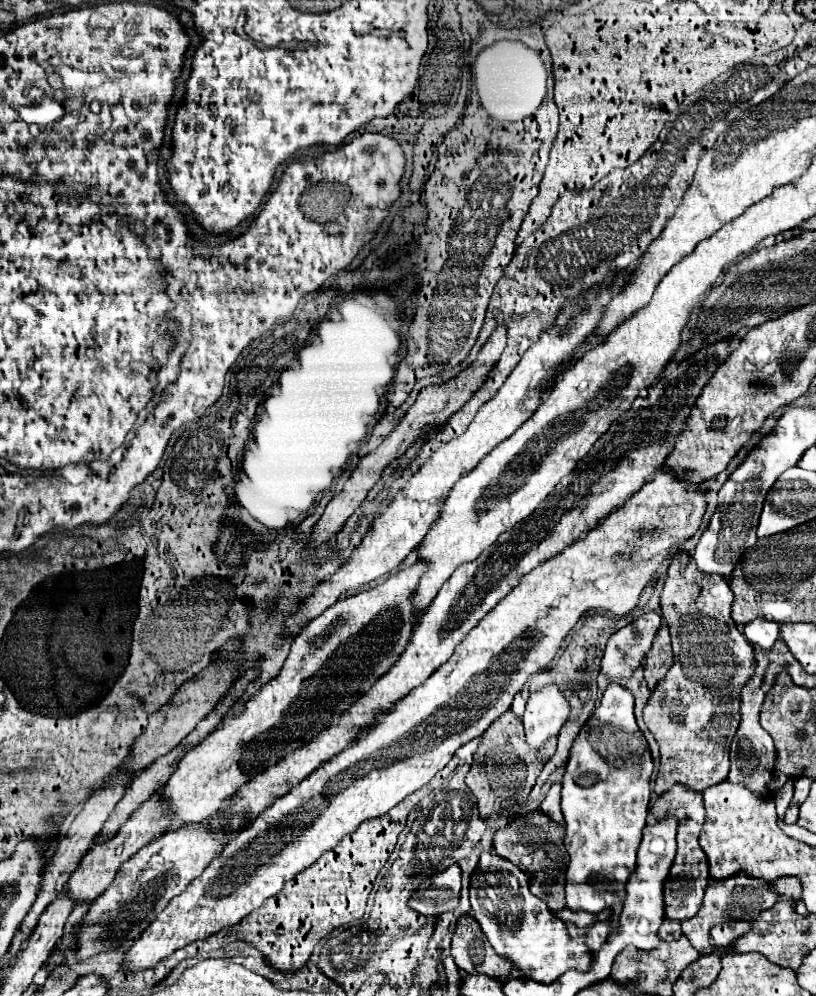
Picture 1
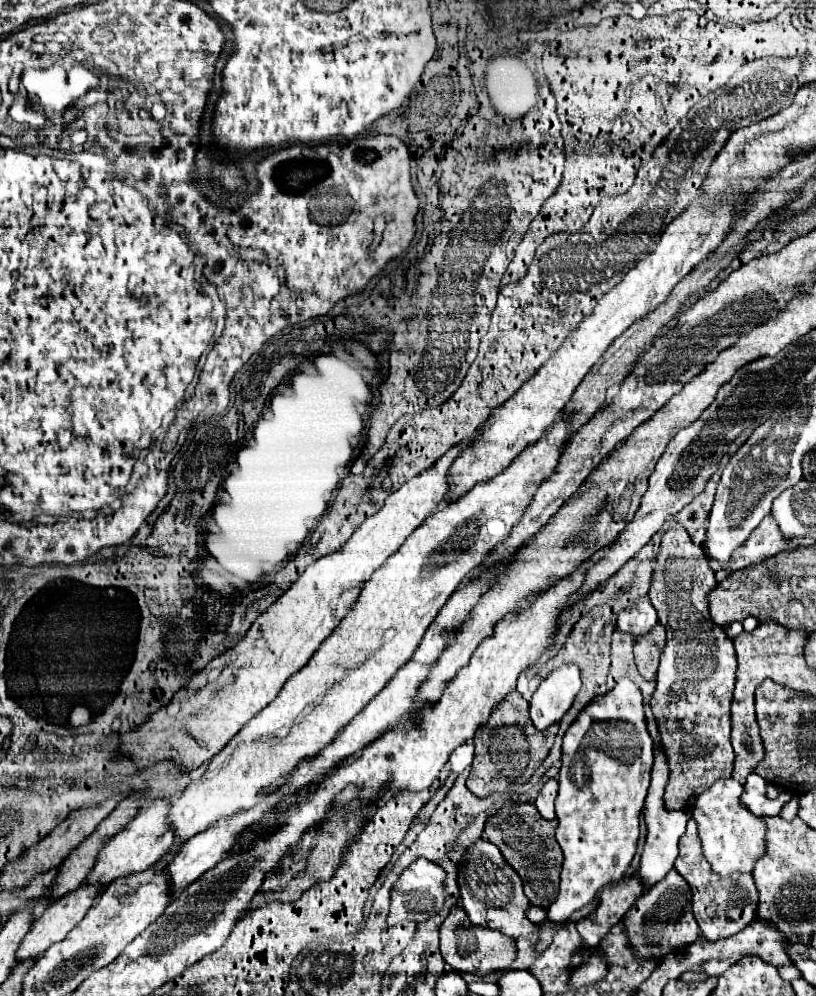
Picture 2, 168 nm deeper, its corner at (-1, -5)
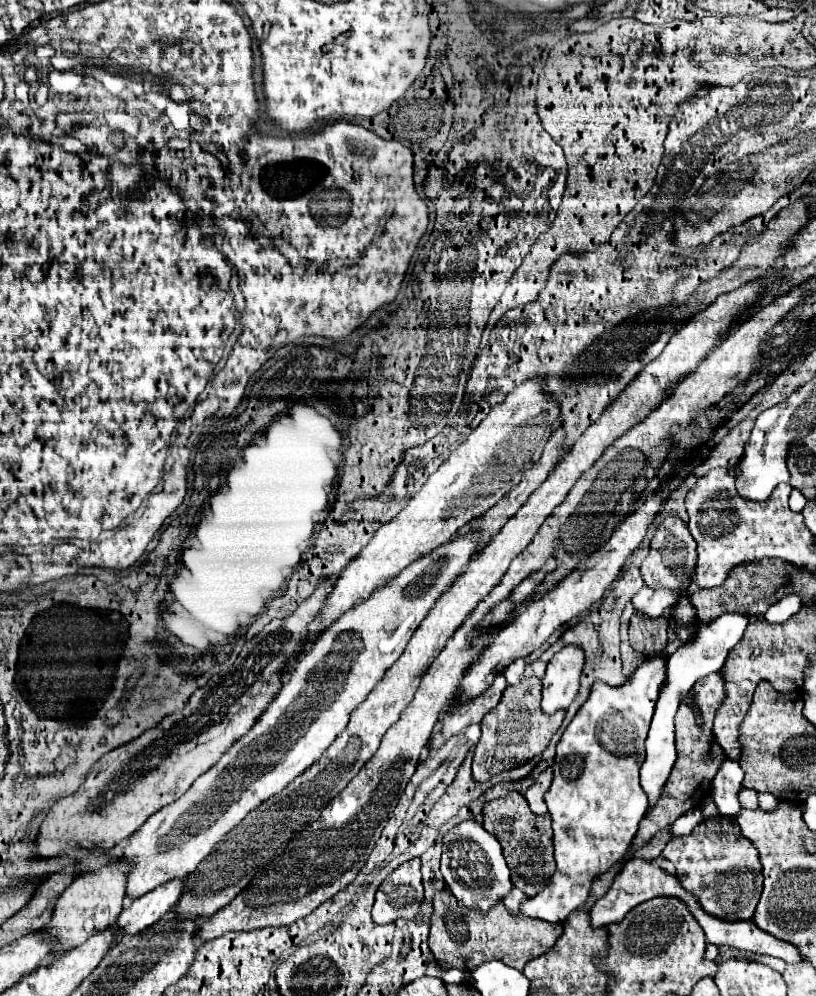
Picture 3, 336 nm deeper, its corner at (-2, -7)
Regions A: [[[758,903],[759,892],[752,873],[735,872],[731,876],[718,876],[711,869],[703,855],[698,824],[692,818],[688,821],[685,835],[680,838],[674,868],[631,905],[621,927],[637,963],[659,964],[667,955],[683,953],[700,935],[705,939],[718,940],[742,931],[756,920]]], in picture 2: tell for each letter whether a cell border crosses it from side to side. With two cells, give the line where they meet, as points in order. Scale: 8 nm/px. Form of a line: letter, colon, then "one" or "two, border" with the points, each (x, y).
A: two, border (672, 868), (689, 887), (691, 911), (697, 922), (700, 934)

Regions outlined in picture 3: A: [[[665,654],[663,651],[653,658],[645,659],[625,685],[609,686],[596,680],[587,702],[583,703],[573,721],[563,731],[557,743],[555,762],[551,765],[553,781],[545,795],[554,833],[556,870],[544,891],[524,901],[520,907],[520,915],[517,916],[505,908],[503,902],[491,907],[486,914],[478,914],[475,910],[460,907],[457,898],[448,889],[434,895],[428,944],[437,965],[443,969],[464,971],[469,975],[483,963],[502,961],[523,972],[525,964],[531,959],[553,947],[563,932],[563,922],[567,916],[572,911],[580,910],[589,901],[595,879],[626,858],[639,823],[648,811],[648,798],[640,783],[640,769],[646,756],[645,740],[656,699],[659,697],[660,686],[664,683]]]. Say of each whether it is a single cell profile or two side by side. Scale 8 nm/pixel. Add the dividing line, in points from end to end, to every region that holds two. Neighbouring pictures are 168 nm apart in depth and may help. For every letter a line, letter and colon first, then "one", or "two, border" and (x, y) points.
A: two, border (520, 914), (541, 919), (562, 924)

